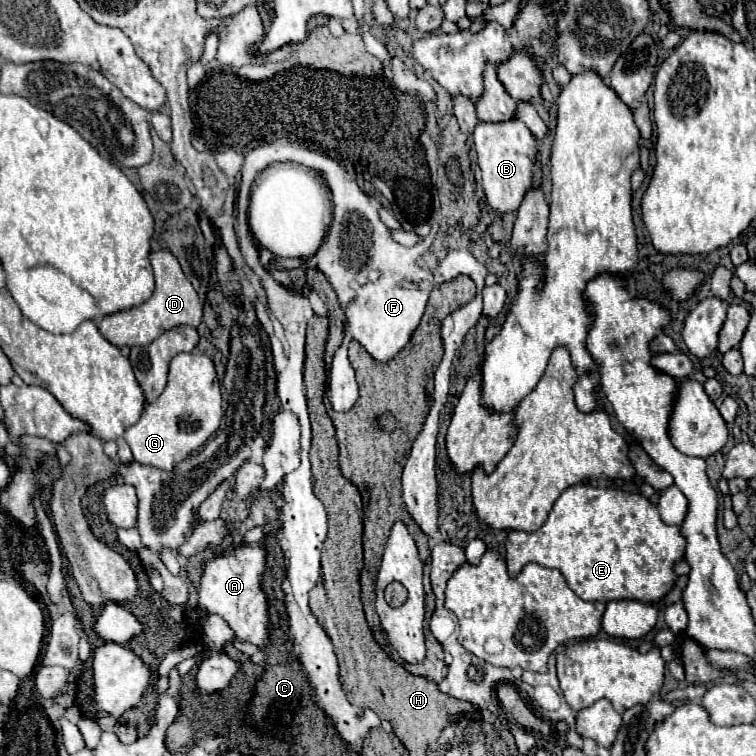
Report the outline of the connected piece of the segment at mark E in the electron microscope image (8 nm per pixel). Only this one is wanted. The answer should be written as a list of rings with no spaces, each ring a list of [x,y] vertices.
[[[581,483],[581,485],[573,485],[573,487],[565,489],[565,491],[559,495],[559,499],[557,499],[555,505],[553,505],[553,511],[549,513],[549,517],[547,517],[547,521],[543,523],[541,529],[537,529],[535,533],[511,531],[511,533],[507,535],[507,541],[505,541],[505,561],[507,561],[507,571],[509,571],[511,577],[517,577],[519,571],[521,571],[527,563],[539,563],[539,565],[543,565],[543,567],[559,569],[559,571],[565,575],[569,587],[571,587],[575,593],[579,593],[579,597],[585,599],[585,601],[603,601],[603,603],[609,603],[609,601],[615,601],[615,599],[635,599],[635,601],[651,603],[651,605],[653,605],[653,603],[659,603],[659,601],[671,591],[671,587],[675,585],[677,573],[675,573],[673,567],[675,567],[679,561],[683,561],[685,543],[687,543],[687,541],[685,541],[685,537],[681,535],[681,527],[677,527],[677,525],[665,525],[665,523],[661,521],[661,517],[659,517],[657,507],[651,505],[651,501],[645,499],[643,495],[633,495],[633,493],[627,493],[627,491],[623,491],[623,489],[613,489],[613,487],[599,489],[599,487],[591,487],[591,485]]]

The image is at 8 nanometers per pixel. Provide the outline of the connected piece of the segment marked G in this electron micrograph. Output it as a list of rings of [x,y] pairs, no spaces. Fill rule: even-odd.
[[[179,353],[171,361],[165,391],[153,403],[145,405],[143,415],[135,425],[125,429],[125,441],[137,463],[171,471],[175,463],[201,449],[201,445],[218,431],[223,415],[221,385],[213,361],[207,355]],[[181,423],[191,427],[183,429]]]

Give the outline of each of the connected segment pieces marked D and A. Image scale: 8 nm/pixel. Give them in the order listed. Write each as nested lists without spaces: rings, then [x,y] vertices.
[[[153,249],[149,253],[149,261],[151,261],[151,267],[153,267],[153,273],[155,273],[155,291],[153,291],[153,295],[145,303],[141,303],[137,307],[131,307],[131,309],[125,309],[125,311],[105,315],[97,323],[101,335],[117,347],[147,345],[153,339],[157,339],[163,331],[169,331],[175,325],[197,327],[201,323],[203,305],[197,297],[197,291],[187,281],[177,257],[167,249]]]
[[[237,545],[227,555],[217,555],[203,565],[199,581],[199,607],[203,611],[221,615],[239,639],[257,645],[259,649],[267,643],[269,613],[267,597],[261,591],[261,573],[265,569],[265,549],[259,545]]]

